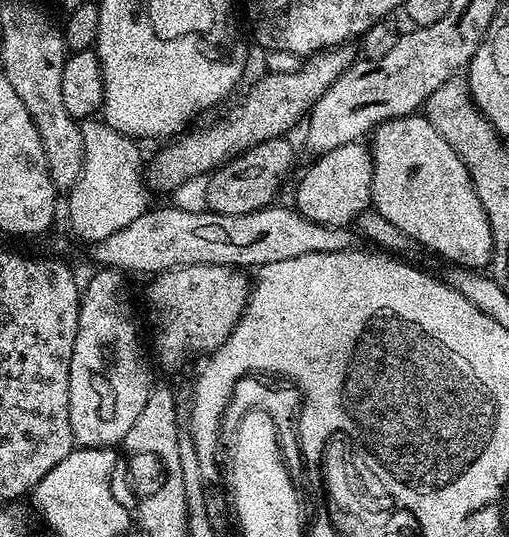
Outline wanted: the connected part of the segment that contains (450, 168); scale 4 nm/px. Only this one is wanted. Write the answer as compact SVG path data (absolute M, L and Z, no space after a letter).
M424 115L384 121L372 134L371 152L372 208L417 241L422 250L430 249L451 261L447 263L481 271L492 262L491 223L483 203L479 203L469 169Z

